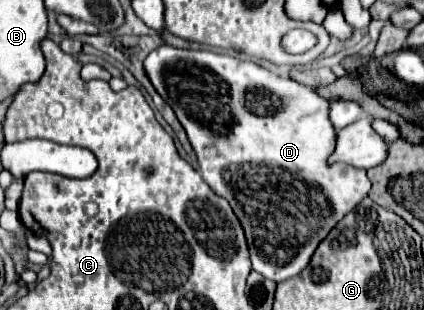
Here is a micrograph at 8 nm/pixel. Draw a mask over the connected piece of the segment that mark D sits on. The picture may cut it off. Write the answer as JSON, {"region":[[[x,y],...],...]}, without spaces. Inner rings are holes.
{"region":[[[163,43],[161,47],[157,47],[155,51],[151,51],[147,55],[143,67],[145,67],[145,73],[147,73],[149,81],[157,89],[157,93],[165,99],[167,105],[171,105],[171,109],[175,111],[179,123],[183,125],[183,129],[185,129],[185,133],[187,133],[187,137],[191,141],[191,147],[193,147],[193,151],[195,151],[195,155],[199,159],[199,169],[201,169],[201,175],[203,175],[205,183],[215,193],[219,193],[221,197],[225,197],[229,201],[231,209],[235,211],[237,219],[241,221],[241,227],[243,227],[245,239],[247,239],[247,247],[249,247],[249,255],[251,255],[251,263],[253,263],[253,271],[261,273],[263,277],[271,279],[275,283],[299,275],[309,265],[311,255],[313,255],[315,247],[319,245],[319,241],[323,241],[323,237],[327,237],[327,233],[333,229],[333,225],[337,225],[337,221],[341,217],[345,217],[345,213],[349,213],[349,209],[353,209],[357,203],[361,203],[361,199],[367,197],[367,193],[369,193],[369,179],[367,179],[363,169],[355,169],[351,165],[341,165],[341,163],[331,165],[327,161],[329,153],[333,151],[333,137],[335,137],[335,129],[327,119],[329,101],[319,97],[311,87],[303,87],[303,85],[299,85],[299,83],[295,83],[291,79],[279,77],[279,75],[259,67],[253,61],[241,61],[241,59],[235,59],[235,57],[229,57],[229,55],[217,55],[213,51],[185,51],[185,49],[177,49],[173,45]],[[199,109],[209,109],[207,113],[211,113],[211,115],[201,121]],[[215,121],[227,121],[227,133],[215,133]]]}

